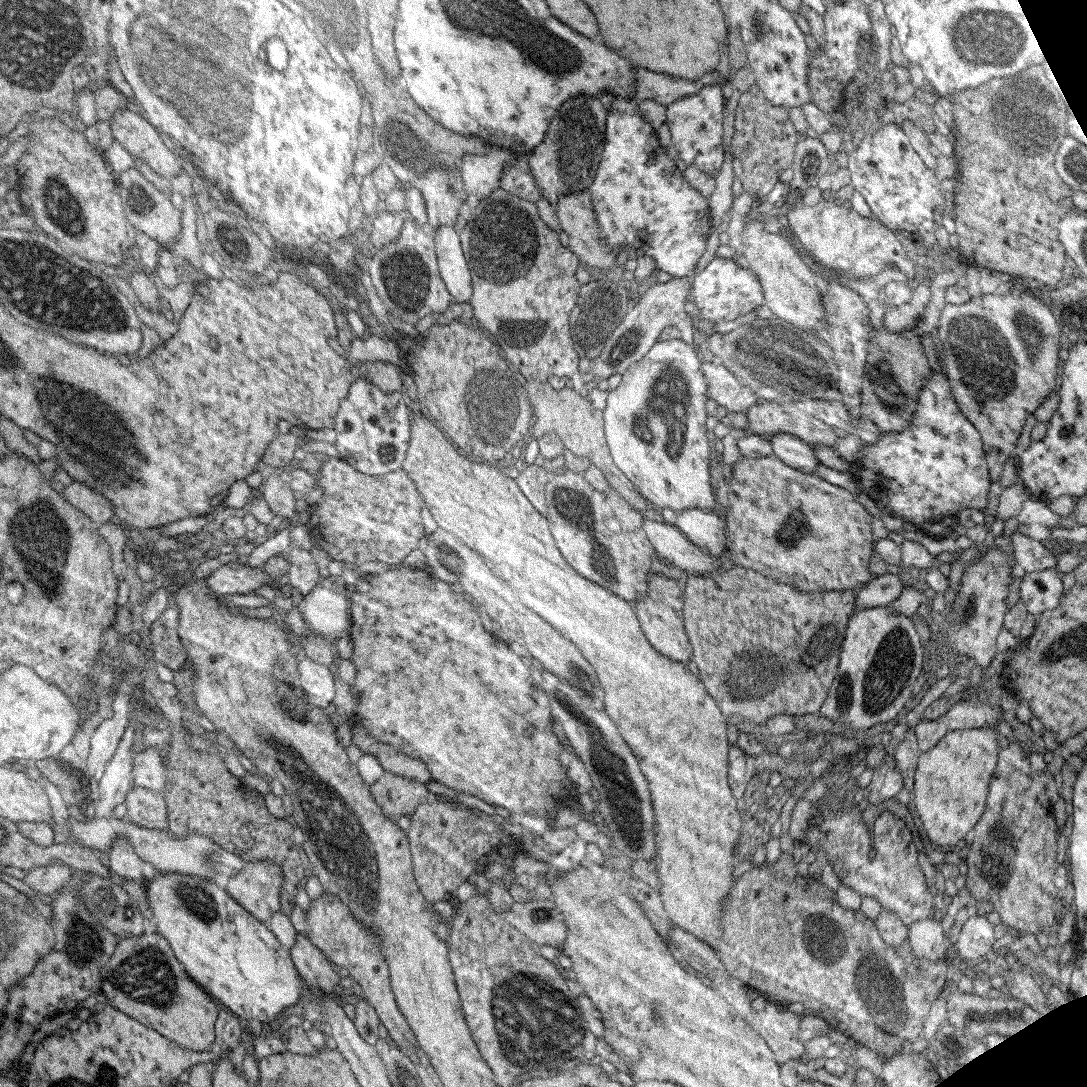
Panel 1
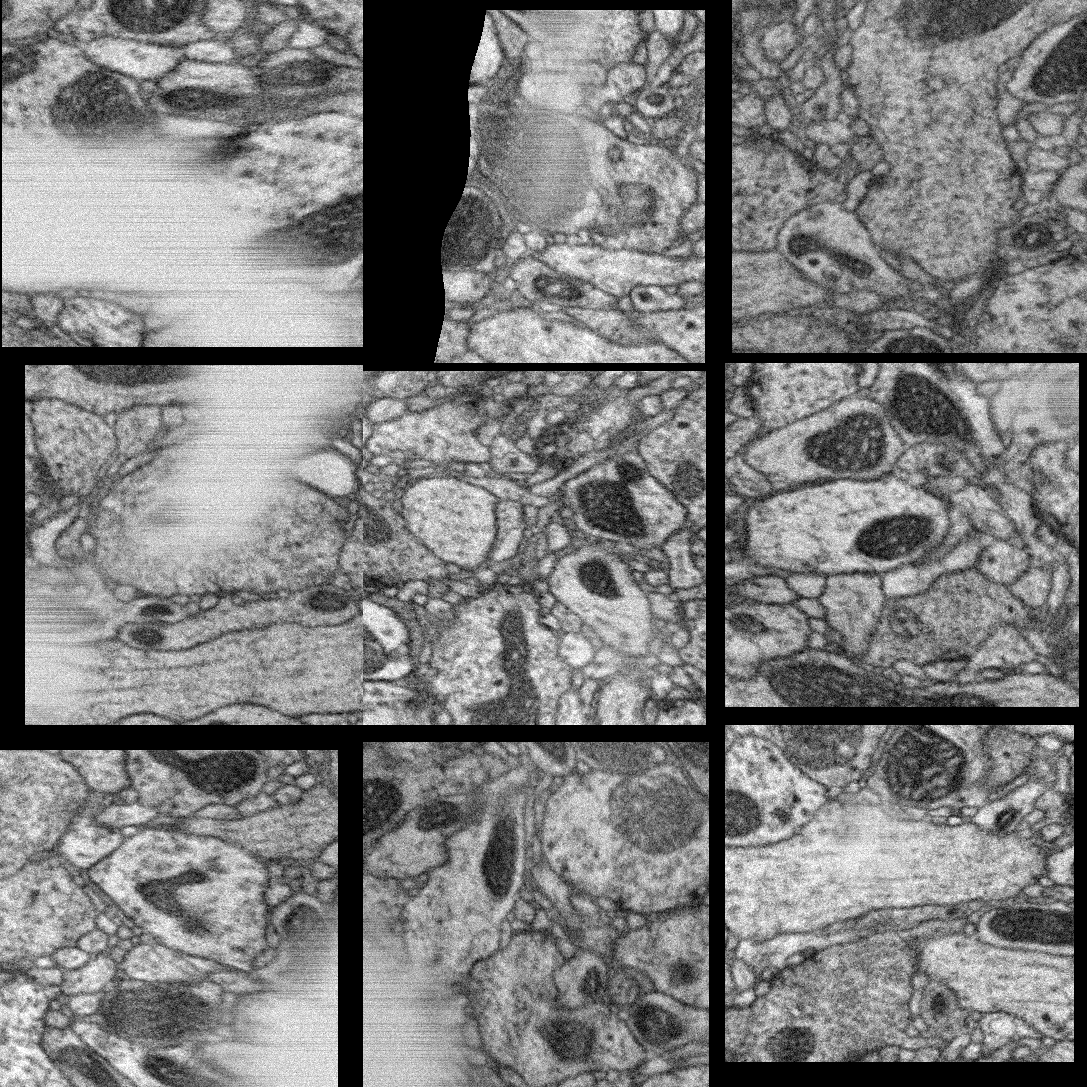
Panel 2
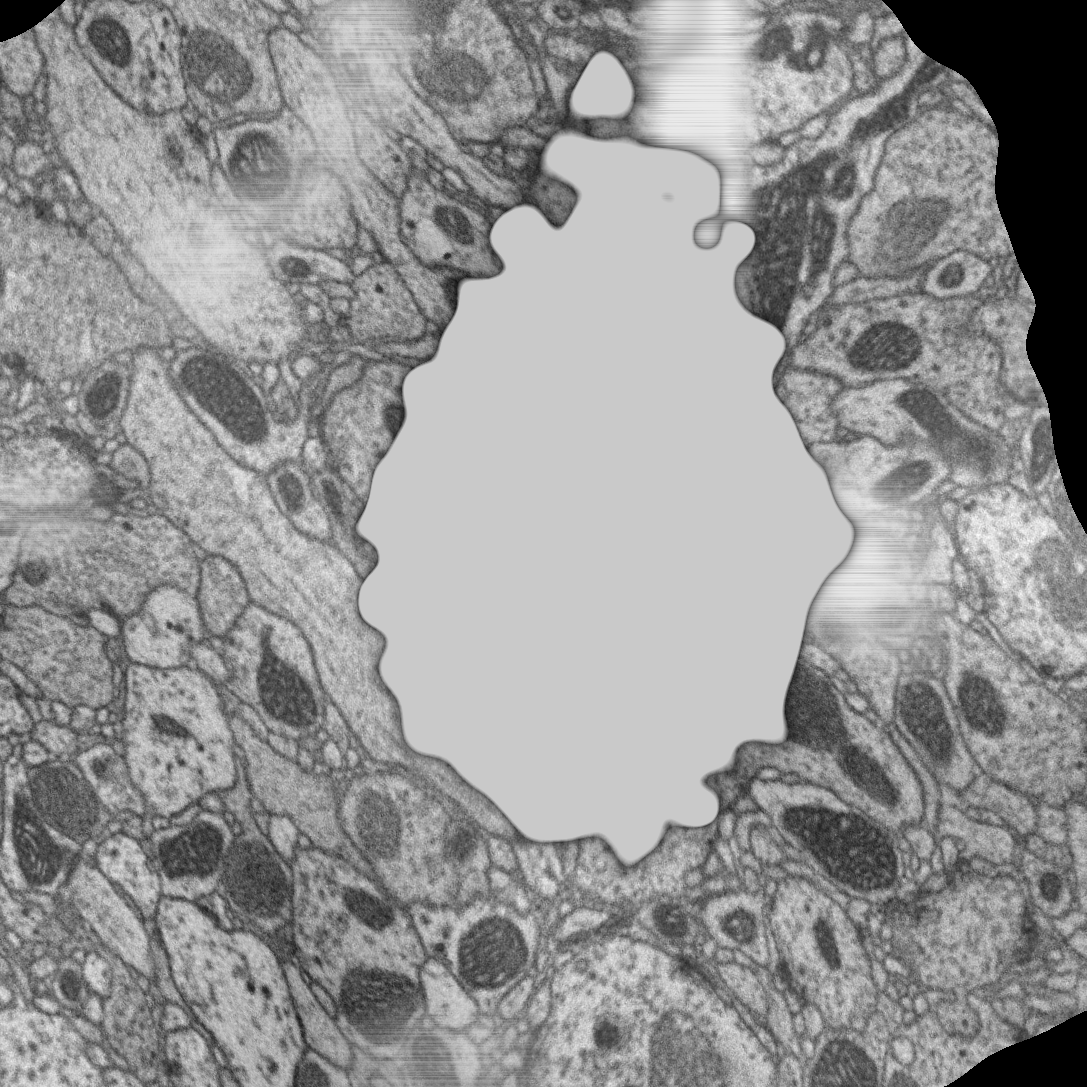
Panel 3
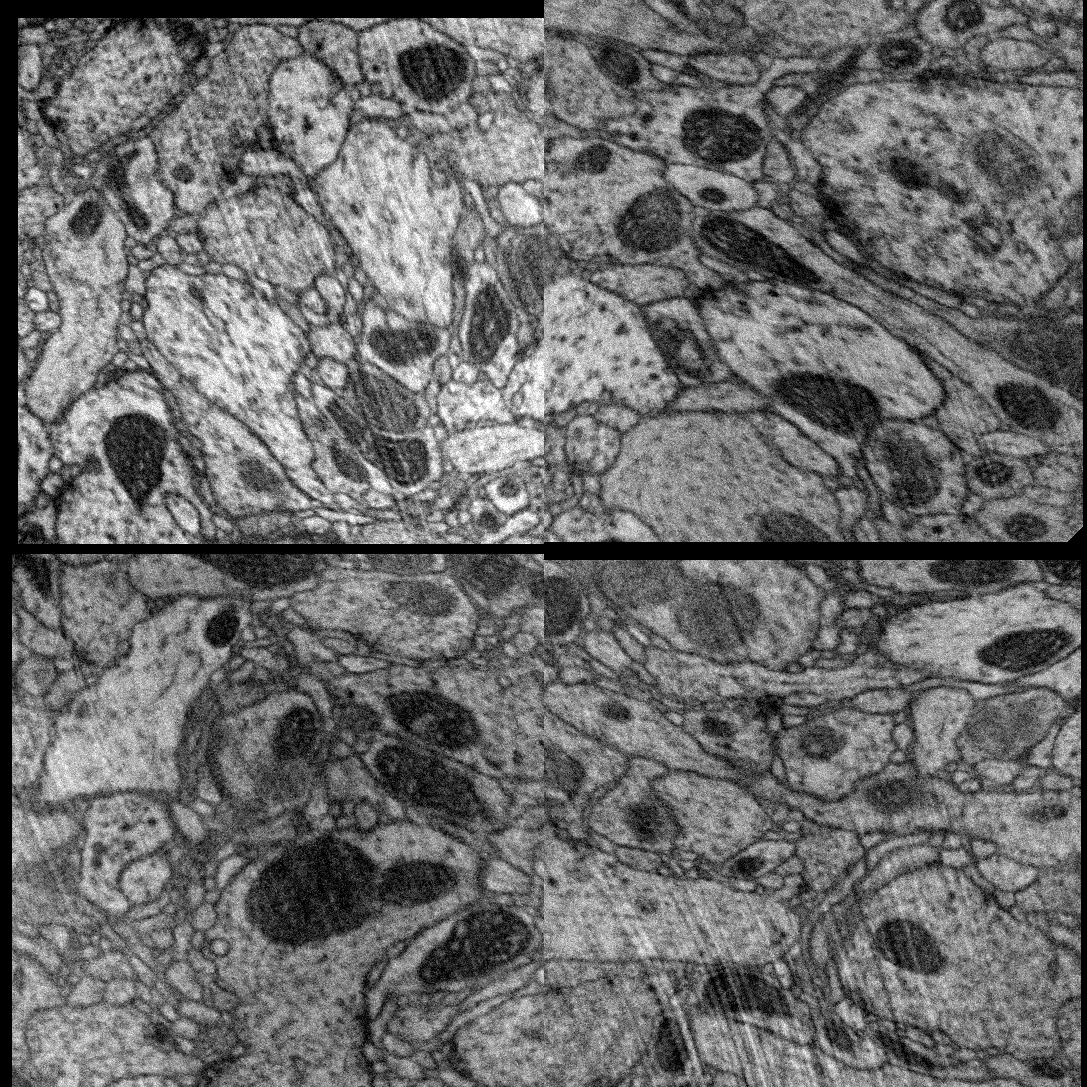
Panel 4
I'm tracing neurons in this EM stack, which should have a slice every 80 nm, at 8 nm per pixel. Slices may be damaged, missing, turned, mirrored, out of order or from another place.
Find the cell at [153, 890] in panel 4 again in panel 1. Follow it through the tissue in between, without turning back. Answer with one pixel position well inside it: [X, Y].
[232, 579]

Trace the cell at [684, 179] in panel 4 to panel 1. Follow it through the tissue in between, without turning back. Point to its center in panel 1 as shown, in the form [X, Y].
[452, 267]

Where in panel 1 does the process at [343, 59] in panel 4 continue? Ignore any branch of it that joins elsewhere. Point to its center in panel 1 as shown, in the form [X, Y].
[660, 619]

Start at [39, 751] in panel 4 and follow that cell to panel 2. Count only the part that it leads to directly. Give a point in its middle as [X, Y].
[1005, 648]

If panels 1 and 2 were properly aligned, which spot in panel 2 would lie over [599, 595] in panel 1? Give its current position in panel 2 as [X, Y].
[202, 704]

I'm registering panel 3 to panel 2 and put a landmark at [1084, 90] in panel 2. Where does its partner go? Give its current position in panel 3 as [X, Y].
[805, 856]

